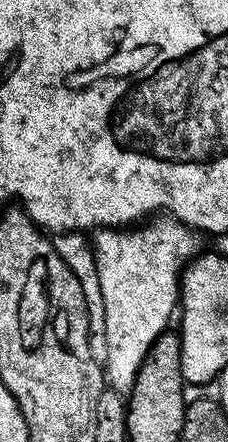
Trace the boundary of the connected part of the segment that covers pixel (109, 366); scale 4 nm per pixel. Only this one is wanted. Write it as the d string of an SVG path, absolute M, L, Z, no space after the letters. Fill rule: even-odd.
M157 216L140 228L98 229L92 235L93 250L85 239L88 237L81 232L53 238L55 252L59 252L82 289L91 356L97 363L103 363L108 389L132 390L147 348L151 348L160 334L166 333L165 325L172 314L174 317L179 302L181 272L199 250L196 237L190 227L176 218Z

